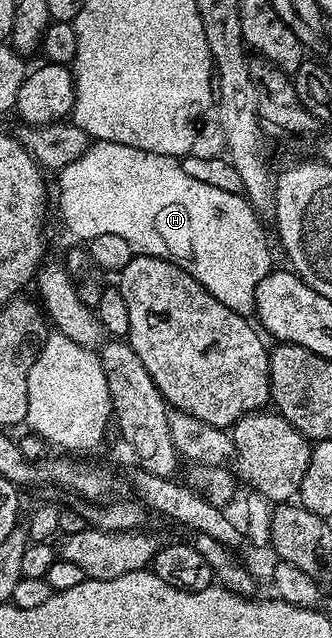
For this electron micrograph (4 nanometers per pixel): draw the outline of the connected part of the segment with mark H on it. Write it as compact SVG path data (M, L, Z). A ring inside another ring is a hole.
M103 140L90 143L89 149L79 158L75 158L66 168L60 169L58 176L61 176L57 180L57 204L61 207L61 220L71 235L81 239L78 241L88 242L99 238L99 234L115 234L117 237L123 238L123 242L127 242L127 246L131 246L134 254L163 258L167 262L179 266L187 274L191 274L191 278L195 278L195 282L199 282L199 286L203 286L211 295L219 298L219 302L223 302L223 306L227 306L227 310L235 310L243 317L248 317L254 311L253 295L257 284L263 282L263 278L274 267L274 264L273 256L269 253L269 240L265 237L260 222L257 221L260 220L258 213L254 212L244 195L227 194L227 190L218 190L216 186L207 186L196 178L190 178L183 170L181 160L176 156L149 153L147 150L136 149L133 146L120 145L119 142Z

